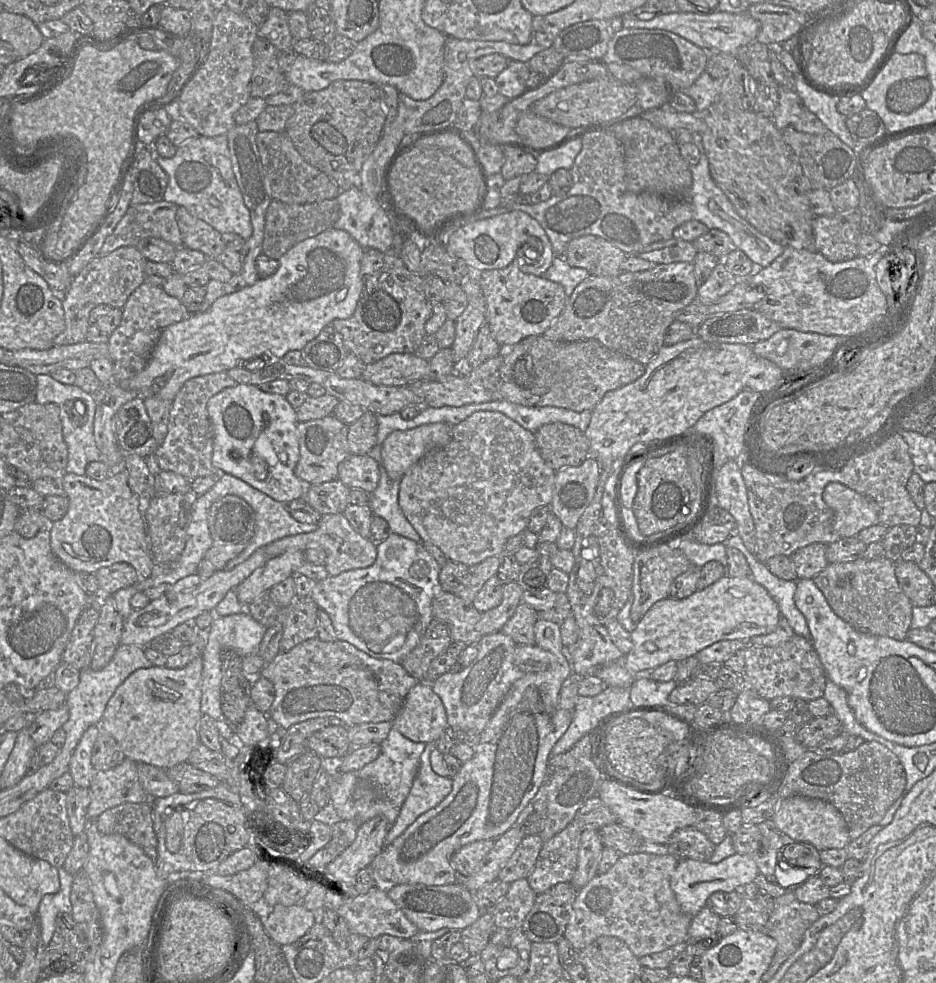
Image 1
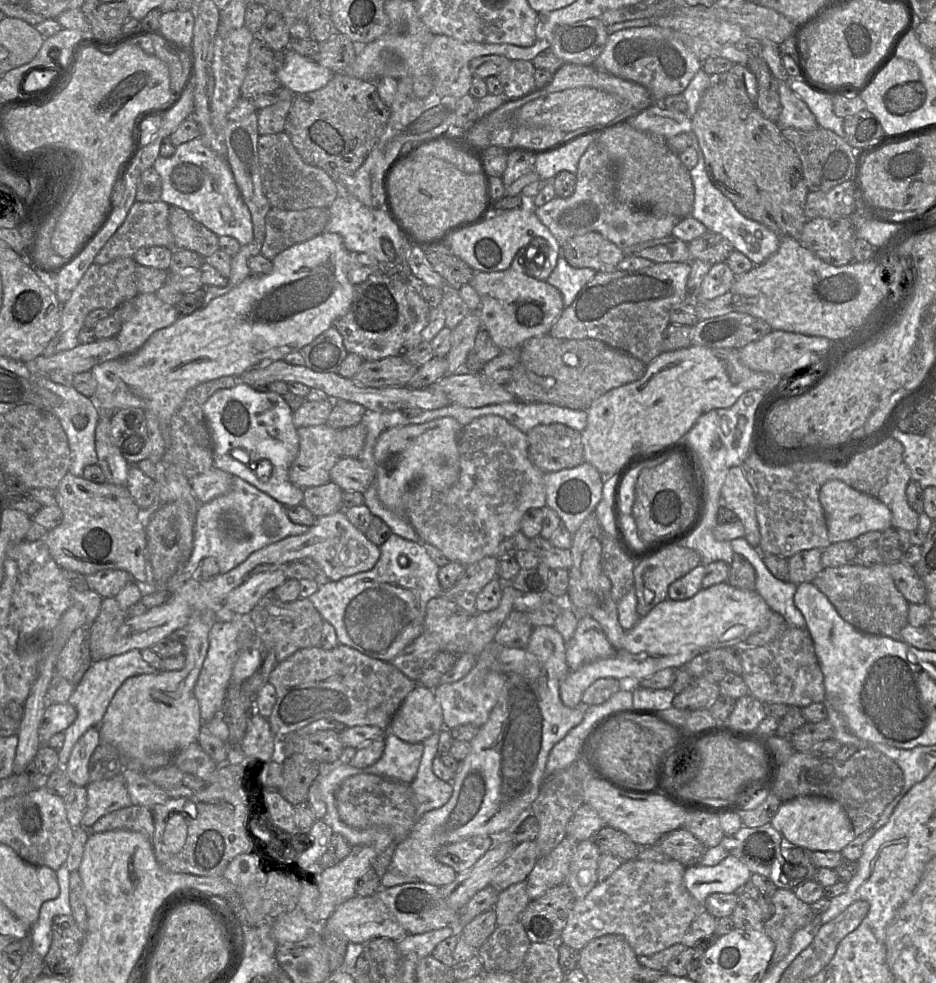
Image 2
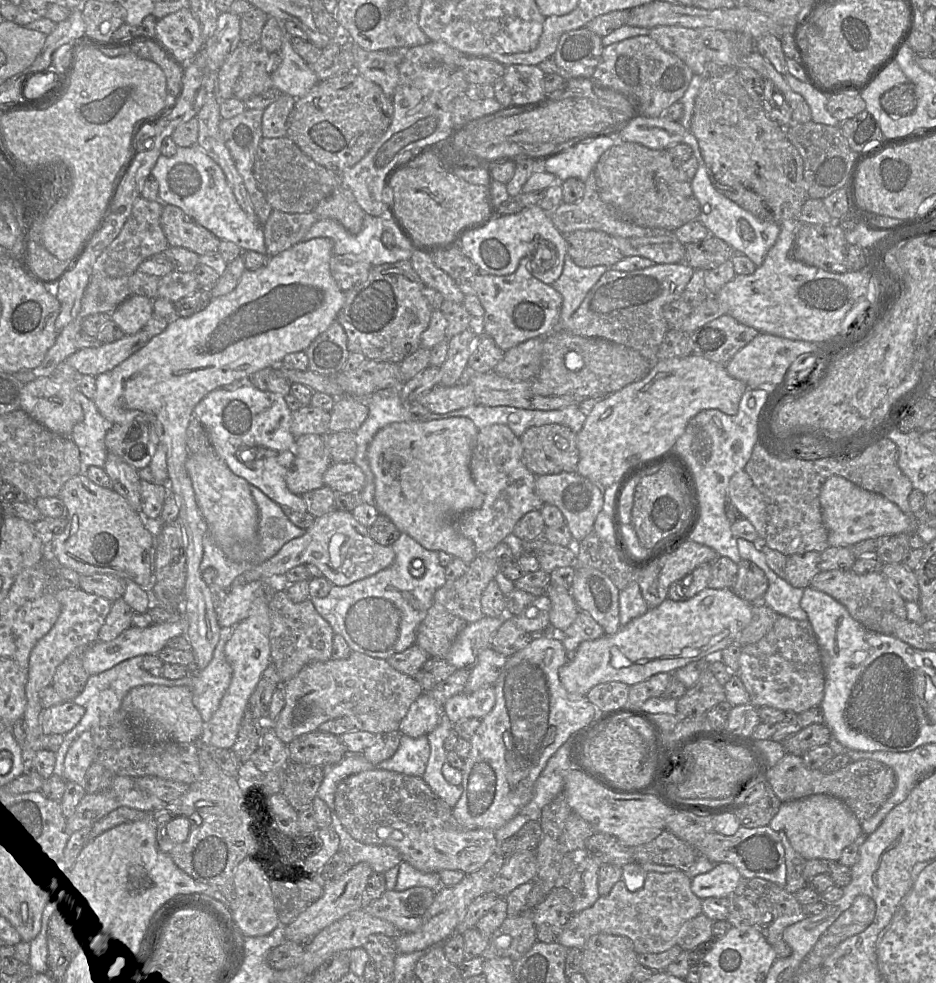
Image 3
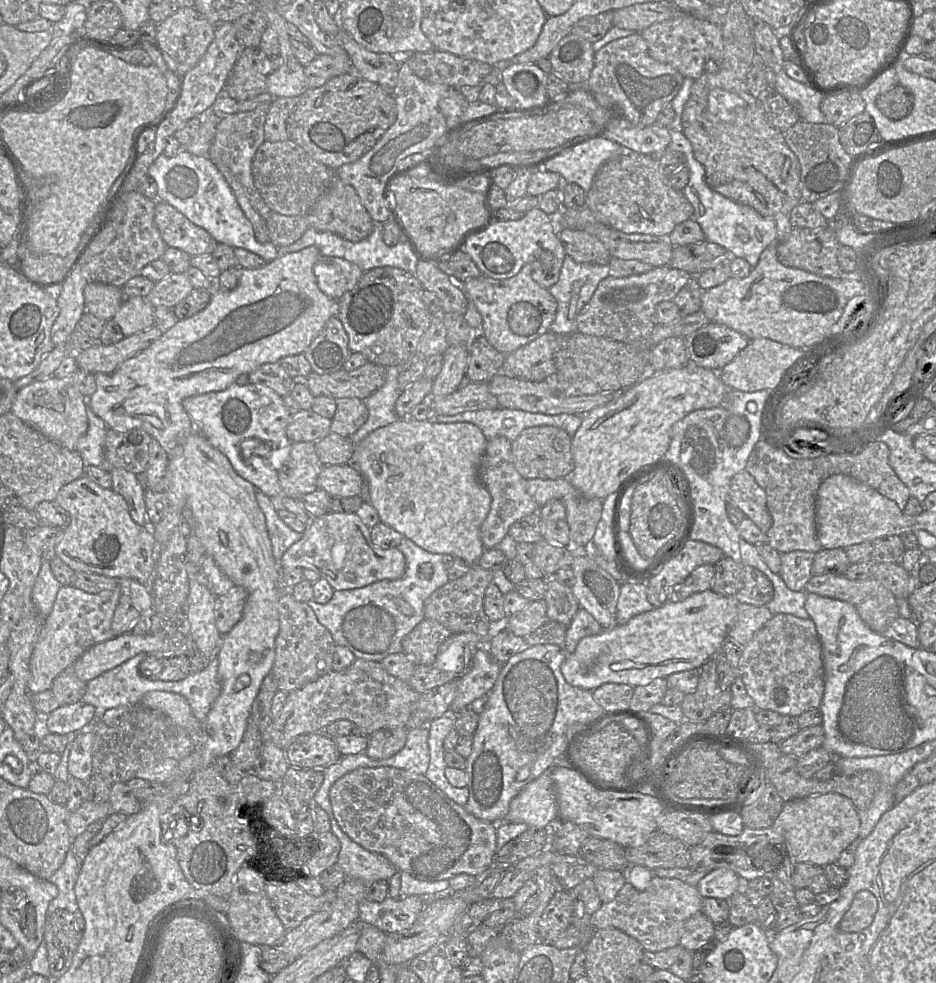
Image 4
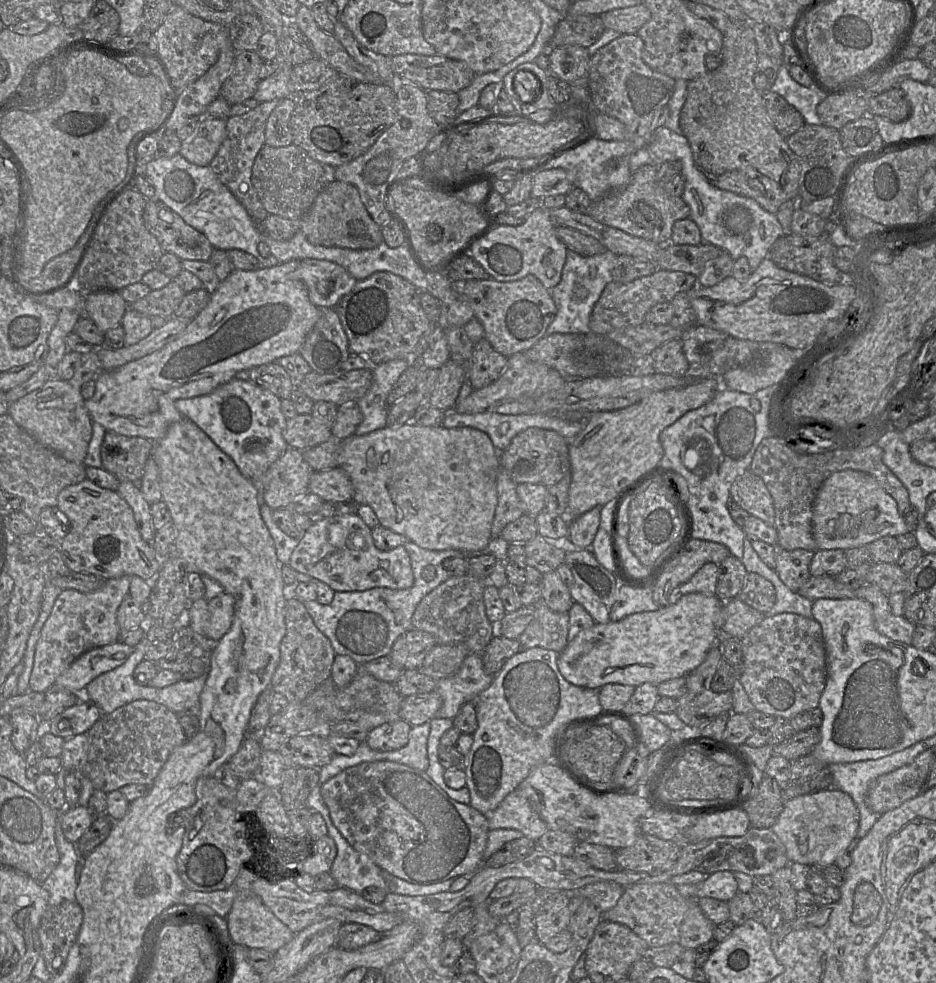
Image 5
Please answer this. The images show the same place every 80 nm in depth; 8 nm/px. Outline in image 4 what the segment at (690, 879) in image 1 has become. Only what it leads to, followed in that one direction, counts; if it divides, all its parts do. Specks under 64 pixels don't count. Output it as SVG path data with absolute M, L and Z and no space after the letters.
M717 868L706 874L697 888L703 898L728 900L737 892L739 875L728 868Z

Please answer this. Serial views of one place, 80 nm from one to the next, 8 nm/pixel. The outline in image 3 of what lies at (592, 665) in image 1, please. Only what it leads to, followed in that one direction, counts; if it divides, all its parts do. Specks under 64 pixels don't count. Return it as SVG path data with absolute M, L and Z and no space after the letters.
M579 611L573 624L562 633L561 637L567 660L574 658L582 642L595 640L603 635L604 629L587 612Z

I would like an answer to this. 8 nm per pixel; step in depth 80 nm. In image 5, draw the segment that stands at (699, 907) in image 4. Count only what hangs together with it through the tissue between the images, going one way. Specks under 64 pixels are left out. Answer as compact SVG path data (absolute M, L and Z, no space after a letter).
M670 882L634 884L624 888L617 904L612 909L602 913L602 920L627 926L644 940L649 948L660 947L671 943L679 943L680 928L684 917L692 905L692 901L697 900L685 898L679 893L677 886Z

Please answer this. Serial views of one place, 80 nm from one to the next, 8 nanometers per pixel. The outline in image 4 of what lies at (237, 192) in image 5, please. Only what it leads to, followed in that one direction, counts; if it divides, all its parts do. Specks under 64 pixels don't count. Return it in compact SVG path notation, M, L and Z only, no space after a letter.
M262 103L254 110L236 112L218 122L216 134L210 147L208 158L224 174L233 174L244 186L252 207L266 221L271 209L255 186L252 175L252 162L258 147L265 141L264 124L271 103Z

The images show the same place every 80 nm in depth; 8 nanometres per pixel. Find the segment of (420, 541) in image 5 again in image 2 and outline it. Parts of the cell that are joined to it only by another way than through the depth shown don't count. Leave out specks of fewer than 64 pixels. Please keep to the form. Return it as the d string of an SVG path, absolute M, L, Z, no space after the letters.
M442 417L425 422L422 424L410 424L406 426L395 426L384 430L378 437L376 444L374 446L373 455L375 460L375 479L377 482L378 497L381 503L388 509L394 511L400 516L406 517L403 510L403 494L407 489L407 485L413 481L425 482L435 490L448 490L454 486L459 479L460 475L460 455L458 451L458 436L461 433L463 426L453 417Z

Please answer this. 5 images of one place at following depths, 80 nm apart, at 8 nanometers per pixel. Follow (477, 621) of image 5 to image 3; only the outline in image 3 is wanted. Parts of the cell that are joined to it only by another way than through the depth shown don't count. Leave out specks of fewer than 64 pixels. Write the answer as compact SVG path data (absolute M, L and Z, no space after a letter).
M477 555L464 575L447 581L435 592L434 604L443 606L466 624L479 621L484 616L481 610L482 592L498 571L499 566L495 561Z

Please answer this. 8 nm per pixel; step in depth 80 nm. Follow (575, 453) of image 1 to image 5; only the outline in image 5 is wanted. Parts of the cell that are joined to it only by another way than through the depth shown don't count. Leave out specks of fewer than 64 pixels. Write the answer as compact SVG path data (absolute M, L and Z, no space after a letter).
M528 428L516 435L504 452L500 452L500 465L516 485L532 483L549 488L570 471L569 450L570 441L557 432L542 428Z

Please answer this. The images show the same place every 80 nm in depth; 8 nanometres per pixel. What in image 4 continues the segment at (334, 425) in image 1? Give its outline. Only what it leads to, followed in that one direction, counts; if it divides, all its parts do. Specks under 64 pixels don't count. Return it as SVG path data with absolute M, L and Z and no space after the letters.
M315 442L291 443L287 461L278 471L284 494L293 499L318 489L317 478L323 468L315 451Z

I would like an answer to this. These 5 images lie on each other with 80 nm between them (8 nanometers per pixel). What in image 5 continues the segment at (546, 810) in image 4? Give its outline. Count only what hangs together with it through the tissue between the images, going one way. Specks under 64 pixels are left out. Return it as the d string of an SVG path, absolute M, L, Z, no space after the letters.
M514 790L500 802L496 809L484 814L488 819L489 831L514 829L537 842L547 831L547 825L531 803L519 793L520 791Z

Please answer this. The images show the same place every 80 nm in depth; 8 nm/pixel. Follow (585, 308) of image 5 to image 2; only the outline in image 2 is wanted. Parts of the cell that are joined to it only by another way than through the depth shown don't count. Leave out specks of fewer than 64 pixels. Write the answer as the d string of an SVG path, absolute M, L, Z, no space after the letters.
M560 254L547 283L556 287L563 298L564 307L568 307L581 289L594 278L596 271L591 268L574 268Z

